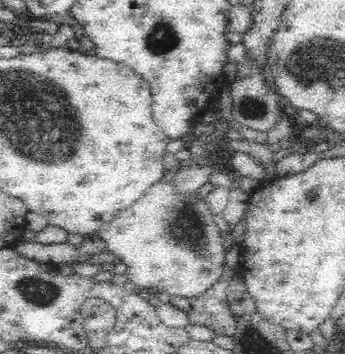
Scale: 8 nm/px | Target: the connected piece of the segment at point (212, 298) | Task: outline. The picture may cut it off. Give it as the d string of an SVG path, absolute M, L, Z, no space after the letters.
M228 279L216 280L207 290L195 296L174 296L170 302L189 315L193 325L204 325L217 335L232 336L237 319L227 299Z

